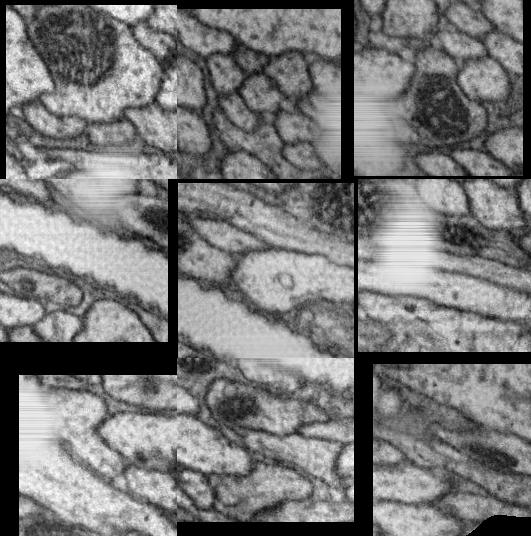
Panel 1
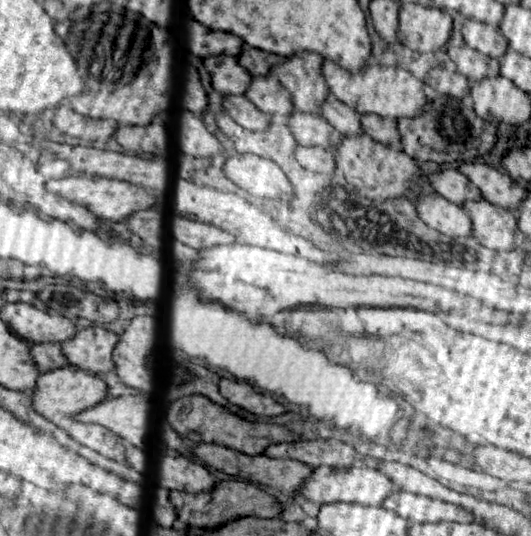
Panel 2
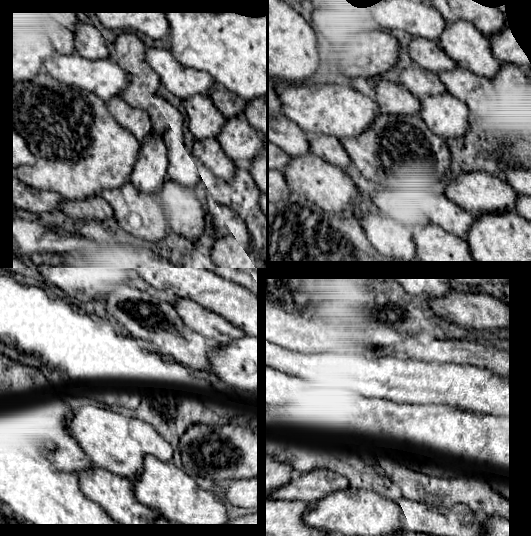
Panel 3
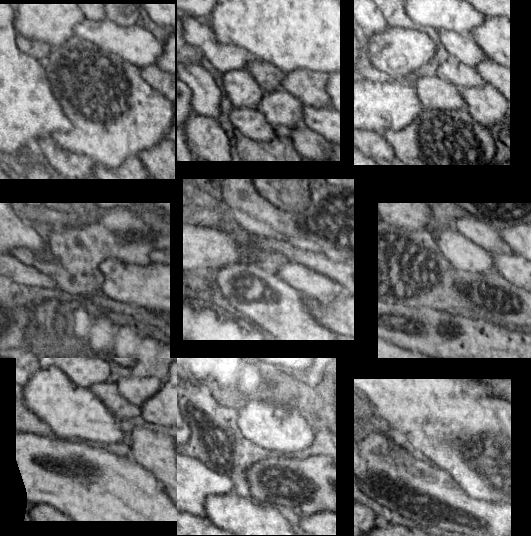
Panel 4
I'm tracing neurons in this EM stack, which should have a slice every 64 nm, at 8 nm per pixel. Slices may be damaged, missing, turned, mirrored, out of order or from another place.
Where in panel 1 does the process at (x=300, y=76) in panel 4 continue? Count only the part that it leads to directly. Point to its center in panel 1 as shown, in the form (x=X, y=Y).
(x=290, y=74)

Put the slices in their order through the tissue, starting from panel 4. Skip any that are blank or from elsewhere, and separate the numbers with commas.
4, 3, 1, 2

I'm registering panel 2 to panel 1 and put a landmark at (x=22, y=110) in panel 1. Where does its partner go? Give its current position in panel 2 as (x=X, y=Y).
(x=41, y=108)

